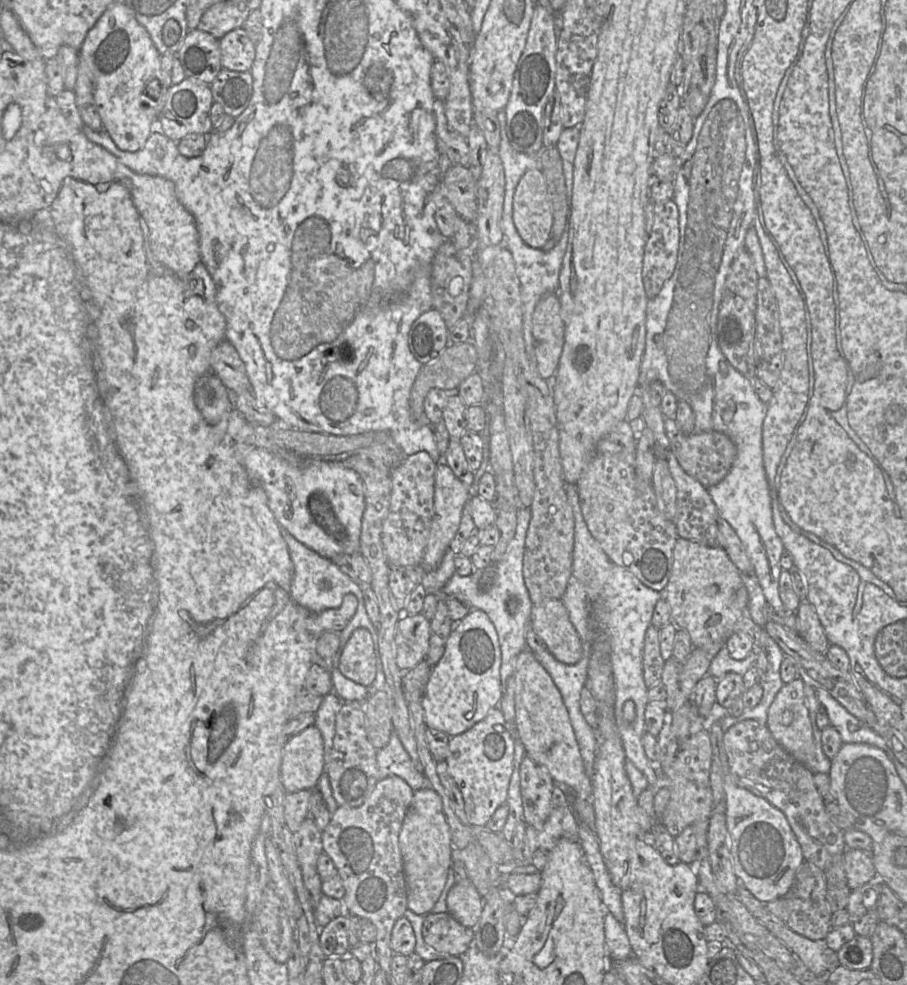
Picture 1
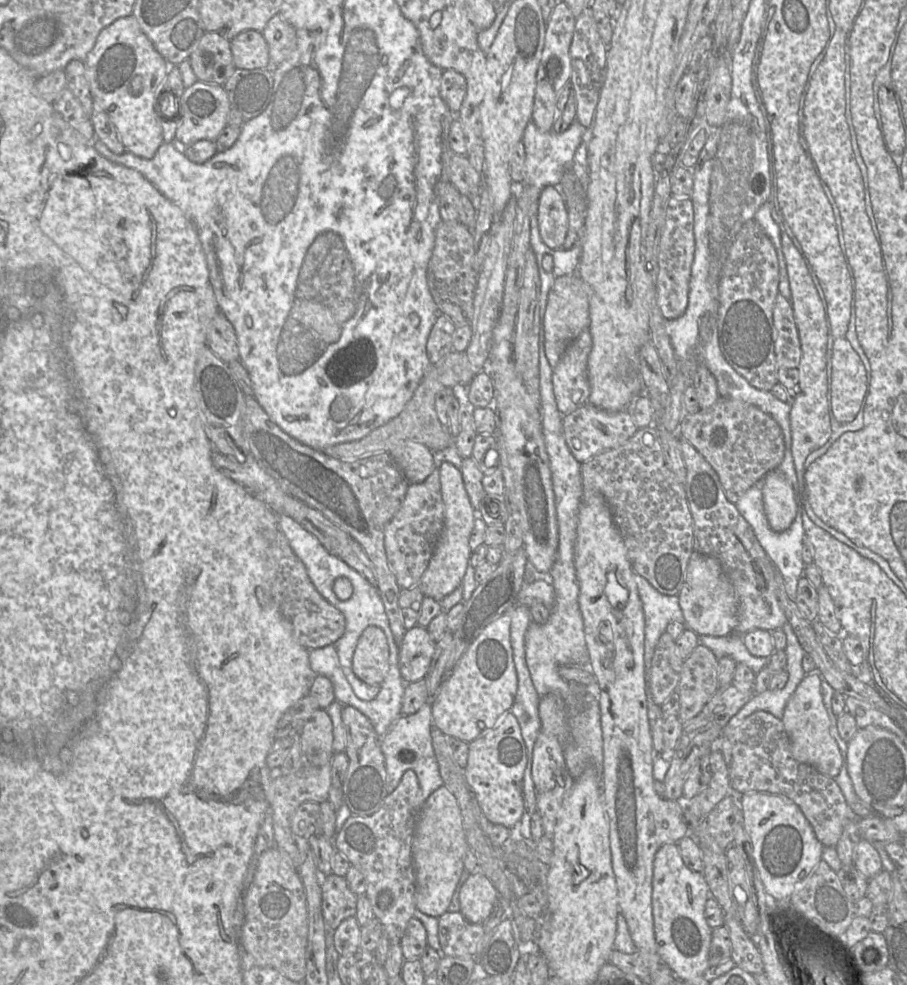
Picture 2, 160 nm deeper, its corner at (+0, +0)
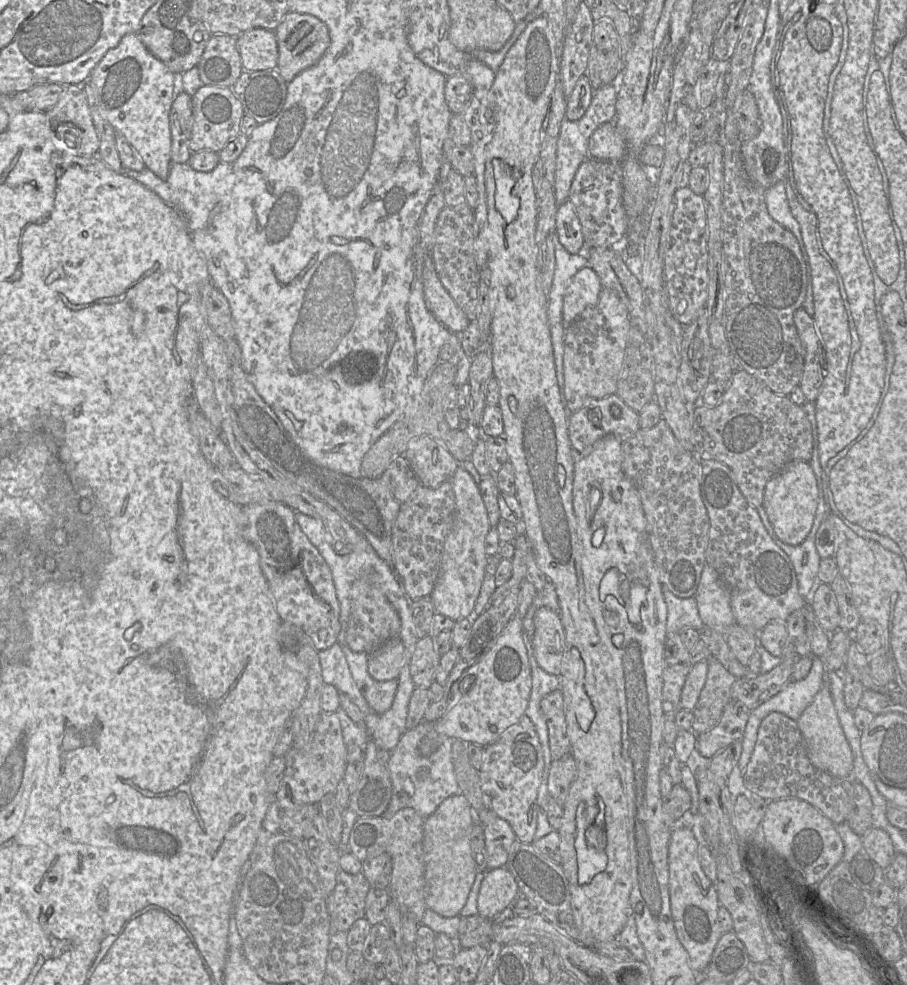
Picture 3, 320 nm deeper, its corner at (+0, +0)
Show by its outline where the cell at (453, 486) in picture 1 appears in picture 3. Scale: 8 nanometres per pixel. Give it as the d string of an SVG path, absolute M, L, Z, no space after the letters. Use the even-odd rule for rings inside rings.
M459 466L450 478L455 494L453 526L443 546L440 573L430 595L437 613L458 621L472 617L486 574L485 539L490 529L487 510L472 476Z

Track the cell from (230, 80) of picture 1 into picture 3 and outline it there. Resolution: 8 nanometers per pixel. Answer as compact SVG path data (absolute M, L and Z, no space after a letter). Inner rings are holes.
M276 69L243 70L231 89L241 102L244 115L262 124L274 119L282 110L287 95L287 82Z

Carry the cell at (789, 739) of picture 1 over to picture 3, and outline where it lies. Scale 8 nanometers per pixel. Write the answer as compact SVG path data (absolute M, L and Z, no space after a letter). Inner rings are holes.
M827 683L823 684L813 701L803 711L797 724L811 763L816 768L835 777L847 778L853 768L852 750L839 723Z

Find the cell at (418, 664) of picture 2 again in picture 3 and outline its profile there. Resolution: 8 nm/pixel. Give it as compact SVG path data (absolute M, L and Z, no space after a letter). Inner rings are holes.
M420 638L410 660L410 675L418 688L429 689L439 666L440 655L435 650L434 638Z

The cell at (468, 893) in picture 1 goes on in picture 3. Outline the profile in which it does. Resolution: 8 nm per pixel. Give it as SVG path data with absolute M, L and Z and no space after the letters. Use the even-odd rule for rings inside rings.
M506 867L485 872L477 897L478 914L493 919L520 896L518 885Z

